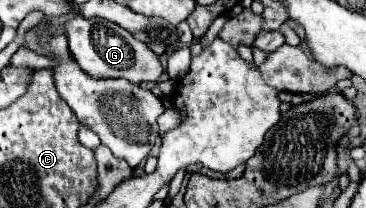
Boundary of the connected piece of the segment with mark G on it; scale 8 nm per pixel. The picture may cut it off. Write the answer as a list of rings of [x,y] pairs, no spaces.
[[[72,16],[66,26],[68,46],[78,62],[78,66],[92,78],[124,78],[132,84],[142,82],[158,82],[164,68],[158,56],[140,40],[134,40],[130,32],[118,28],[118,24],[110,24],[108,20],[82,20],[80,16]]]

